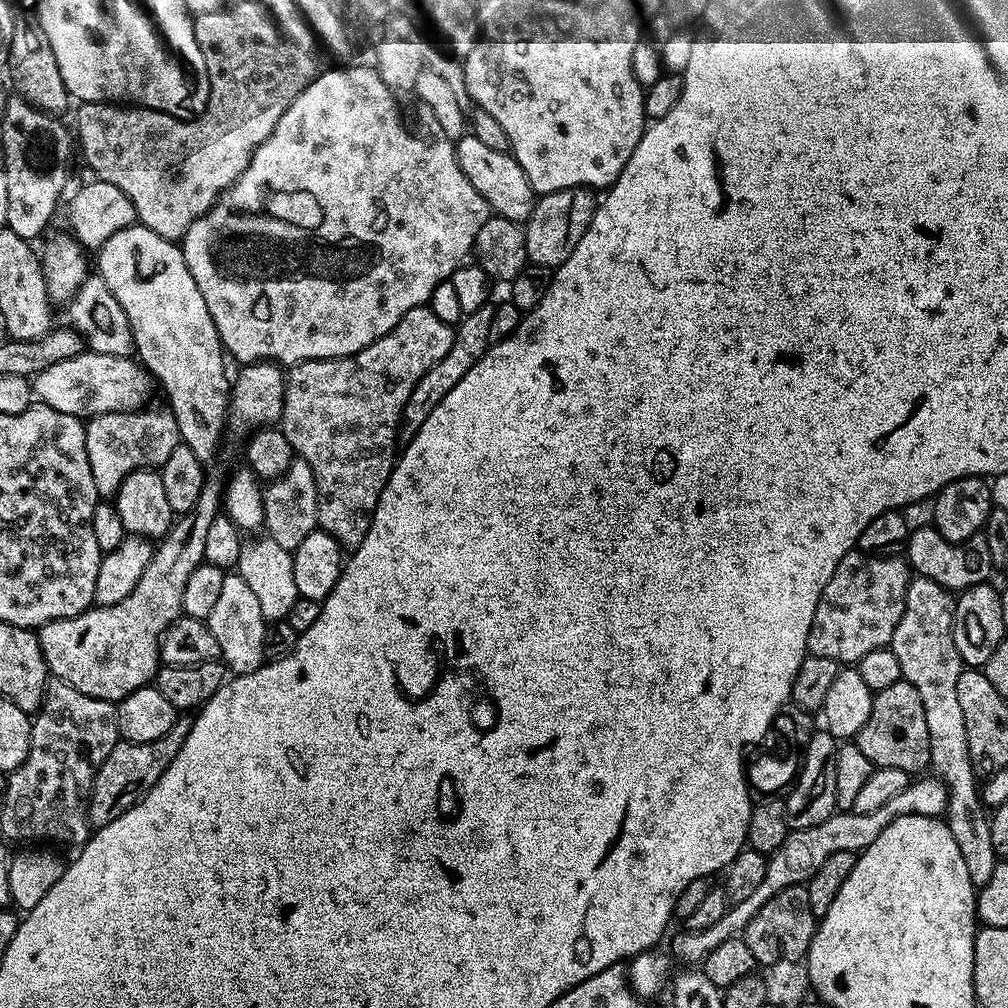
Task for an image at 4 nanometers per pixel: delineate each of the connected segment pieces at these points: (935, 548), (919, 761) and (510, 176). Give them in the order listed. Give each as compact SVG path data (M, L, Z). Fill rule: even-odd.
M935 526L914 529L908 534L906 559L909 569L915 575L930 578L930 582L938 582L938 586L948 589L953 594L964 592L970 586L987 584L993 578L994 561L990 558L990 546L986 546L983 534L972 536L966 542L946 542L942 534L938 534Z
M902 678L894 682L894 686L886 686L886 690L875 693L870 718L866 718L866 726L862 726L854 742L875 767L923 773L930 765L930 730L926 728L926 710L922 710L918 690Z
M466 134L462 139L455 141L455 145L462 174L466 174L466 178L470 178L470 186L474 186L474 190L478 190L478 194L486 198L489 209L507 220L527 222L538 196L533 192L522 166L518 166L513 156L508 152L490 150L472 134Z

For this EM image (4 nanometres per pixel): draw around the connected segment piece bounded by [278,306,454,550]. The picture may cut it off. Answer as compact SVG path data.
M421 306L406 313L398 322L398 326L394 326L394 330L390 330L382 338L370 342L370 346L366 346L366 350L358 350L354 354L339 356L333 360L303 360L301 364L295 365L287 373L284 381L284 405L282 406L278 427L281 432L286 434L286 442L290 442L293 453L299 459L305 460L310 466L310 470L314 472L314 482L318 490L319 531L332 536L341 549L354 549L366 538L366 534L372 525L372 515L378 506L378 498L386 486L388 475L392 472L394 461L398 456L398 429L400 427L400 415L406 406L406 398L410 398L410 390L414 390L418 378L422 378L422 374L426 374L426 370L430 370L430 366L434 366L434 362L438 362L438 358L443 358L446 355L446 350L450 350L453 335L453 325L442 322L442 318L437 318L432 313L431 308Z

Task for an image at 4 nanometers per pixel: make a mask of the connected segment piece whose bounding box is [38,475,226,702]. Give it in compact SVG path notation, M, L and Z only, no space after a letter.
M209 475L205 479L204 485L202 486L202 494L198 494L198 502L194 502L194 510L183 513L173 523L172 527L168 529L168 533L159 537L158 543L152 549L150 566L146 566L146 570L142 570L142 578L138 578L138 586L134 586L134 590L130 590L130 594L126 594L126 598L122 598L122 602L114 602L110 606L93 606L87 608L82 614L78 614L77 616L62 618L61 620L51 620L48 624L40 625L38 635L40 637L40 645L42 646L42 654L44 655L44 661L48 663L49 673L55 679L65 680L70 686L74 686L74 690L82 690L82 694L86 694L90 698L110 700L113 702L125 700L130 694L134 694L134 690L149 687L153 683L154 677L161 667L160 638L164 635L164 631L172 624L172 621L178 619L182 614L182 594L186 590L186 581L190 578L190 570L198 570L198 566L204 563L206 533L210 530L210 522L214 522L214 518L221 515L225 487L225 477Z

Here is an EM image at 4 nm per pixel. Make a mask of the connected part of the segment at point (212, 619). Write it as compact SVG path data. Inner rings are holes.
M225 575L214 611L208 615L207 622L214 638L218 638L220 660L226 665L229 673L241 676L259 672L261 664L266 660L263 654L266 621L262 609L258 606L258 597L250 591L250 586L246 586L240 575Z

